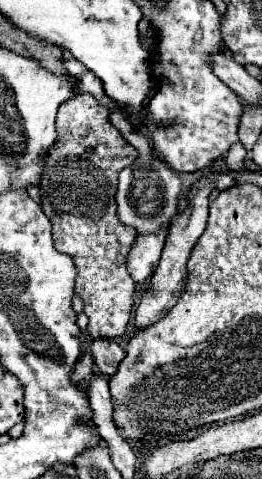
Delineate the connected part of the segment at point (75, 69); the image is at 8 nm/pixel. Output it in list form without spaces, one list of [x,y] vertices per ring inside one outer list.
[[[63,50],[63,58],[67,60],[65,64],[67,64],[67,70],[73,74],[73,76],[81,76],[83,72],[87,72],[87,68],[83,68],[83,64],[79,64],[67,50]]]

